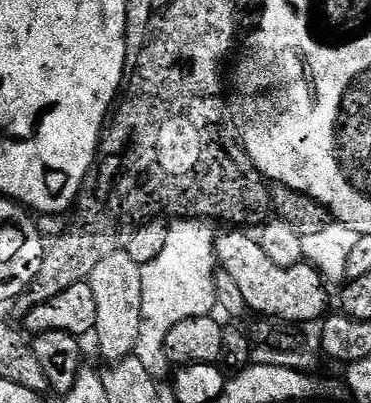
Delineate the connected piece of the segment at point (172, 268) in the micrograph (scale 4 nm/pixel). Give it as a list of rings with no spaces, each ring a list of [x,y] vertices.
[[[175,219],[170,222],[169,239],[165,242],[165,251],[153,259],[153,263],[142,266],[141,271],[141,327],[137,338],[134,356],[141,361],[152,377],[162,379],[169,370],[167,351],[163,348],[165,339],[181,319],[208,316],[216,308],[215,304],[215,275],[217,258],[215,255],[216,230],[211,230],[203,219]]]

